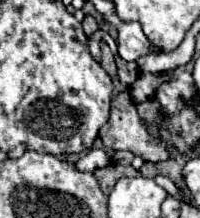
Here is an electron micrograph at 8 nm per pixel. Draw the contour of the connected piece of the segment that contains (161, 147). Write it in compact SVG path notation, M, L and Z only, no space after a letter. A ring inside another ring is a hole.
M101 42L101 52L101 66L105 69L107 74L111 76L113 83L111 116L109 116L109 122L107 122L107 124L101 128L101 132L99 132L99 136L101 136L103 144L105 144L105 148L109 148L109 150L129 150L129 152L133 152L135 156L141 156L143 160L149 160L149 162L167 160L169 154L167 154L167 150L165 150L165 144L159 142L159 138L151 136L149 130L141 124L141 120L139 120L139 116L137 116L137 110L135 110L135 102L131 100L129 88L119 82L114 54L109 50L109 46L107 46L105 42Z

